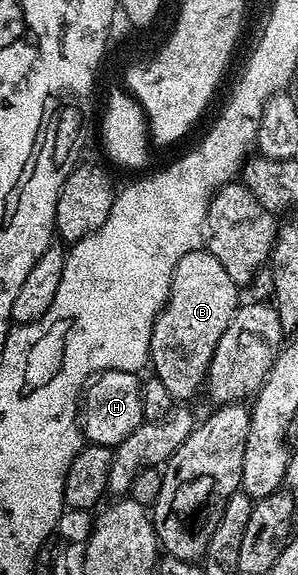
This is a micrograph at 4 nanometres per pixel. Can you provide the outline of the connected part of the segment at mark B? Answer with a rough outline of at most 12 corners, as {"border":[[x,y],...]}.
{"border":[[202,247],[153,321],[152,372],[185,403],[206,384],[239,286]]}

